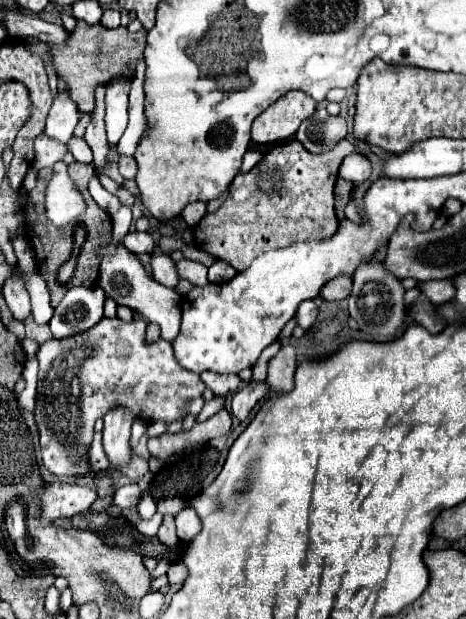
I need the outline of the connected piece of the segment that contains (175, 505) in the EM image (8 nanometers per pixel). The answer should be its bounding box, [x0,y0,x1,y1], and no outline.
[157,499,183,515]

